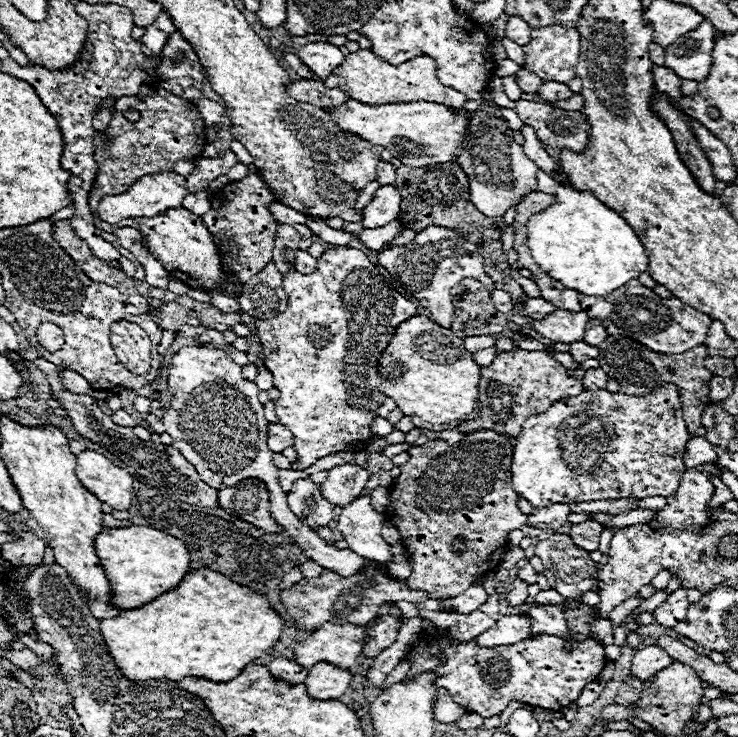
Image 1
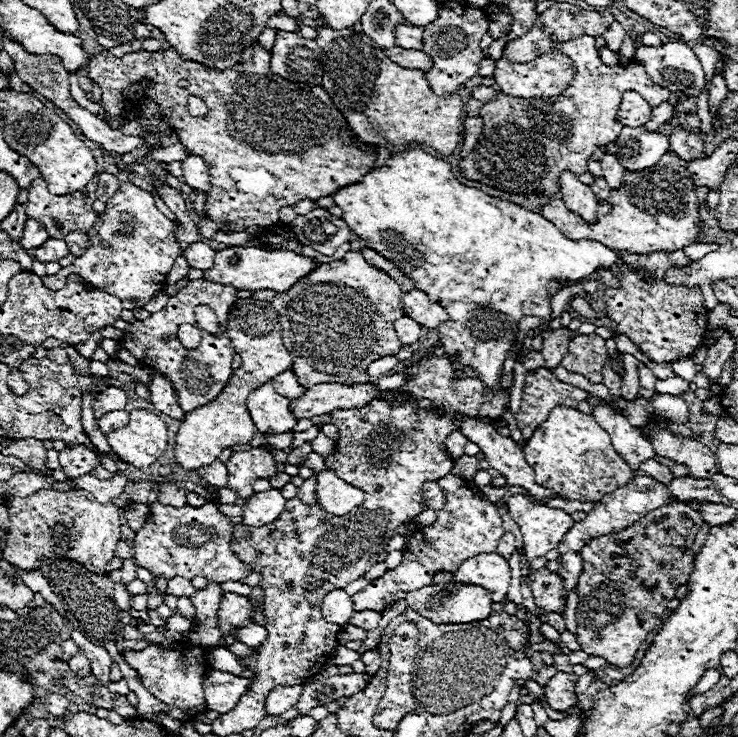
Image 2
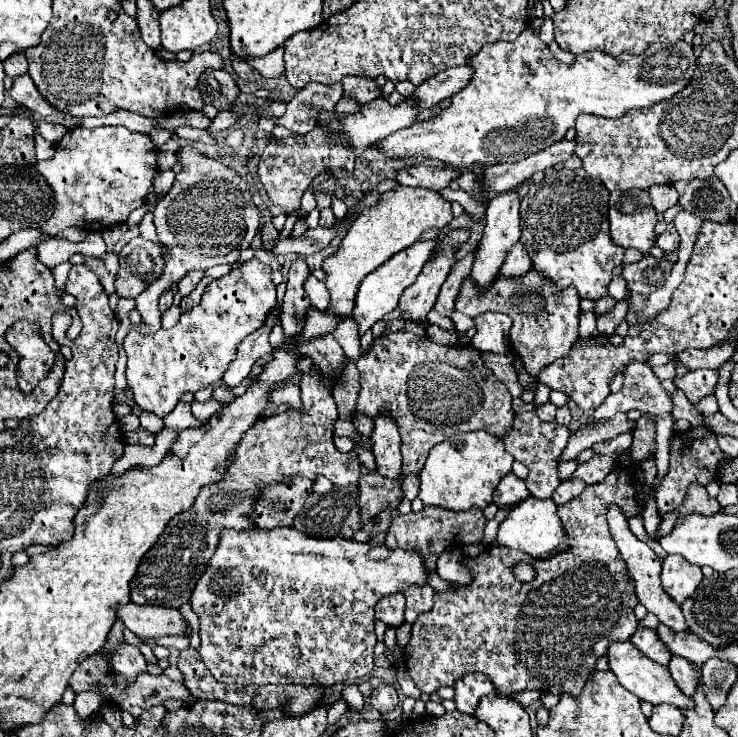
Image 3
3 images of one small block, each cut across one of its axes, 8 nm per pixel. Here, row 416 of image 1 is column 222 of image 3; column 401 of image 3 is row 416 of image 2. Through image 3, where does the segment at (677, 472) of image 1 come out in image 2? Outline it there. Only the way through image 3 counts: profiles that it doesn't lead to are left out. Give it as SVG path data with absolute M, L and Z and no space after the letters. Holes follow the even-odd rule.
M556 406L550 410L550 418L542 422L532 438L524 446L526 462L534 468L536 482L554 490L562 500L578 502L602 502L606 494L612 494L618 486L628 484L636 474L614 448L608 448L608 434L596 424L590 414L576 408Z

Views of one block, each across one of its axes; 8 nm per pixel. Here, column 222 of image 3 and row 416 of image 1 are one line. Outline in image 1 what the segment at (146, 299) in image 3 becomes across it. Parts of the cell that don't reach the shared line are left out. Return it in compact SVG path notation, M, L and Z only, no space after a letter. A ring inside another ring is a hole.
M212 346L180 348L168 362L168 390L172 400L162 424L172 436L172 446L194 462L200 478L208 486L222 490L242 482L242 478L262 480L266 490L270 490L270 514L274 514L286 542L302 548L304 554L322 568L342 576L352 576L362 568L362 558L358 554L328 546L312 528L304 526L290 512L286 492L278 482L278 468L272 466L272 454L266 448L268 420L264 418L264 406L258 402L258 386L242 378L242 368L234 364L226 352Z

